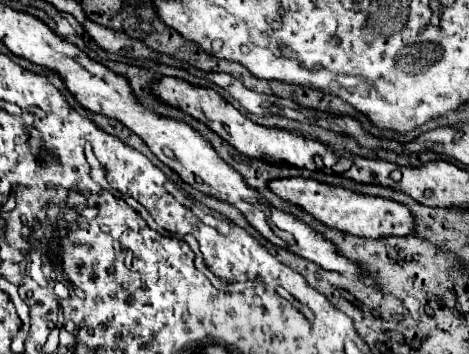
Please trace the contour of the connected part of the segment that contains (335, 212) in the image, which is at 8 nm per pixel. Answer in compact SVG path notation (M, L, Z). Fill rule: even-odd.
M282 178L282 180L272 180L268 186L280 198L306 208L312 216L316 216L326 226L342 230L346 234L364 236L364 238L408 236L412 234L412 228L416 228L414 226L416 218L412 218L412 212L406 204L400 204L396 200L388 200L382 196L358 194L342 186L328 186L328 184L310 180L310 178Z

